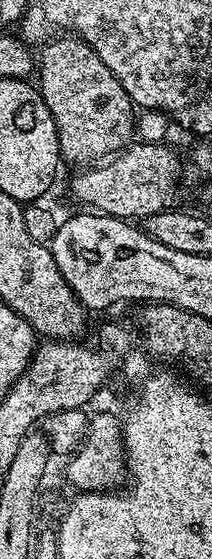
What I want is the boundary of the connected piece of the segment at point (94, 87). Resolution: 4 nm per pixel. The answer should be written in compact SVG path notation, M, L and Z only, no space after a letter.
M61 34L48 41L40 52L39 91L55 118L61 159L66 165L96 166L134 143L133 100L127 90L123 90L119 78L103 66L103 58L91 50L87 41L76 34Z

